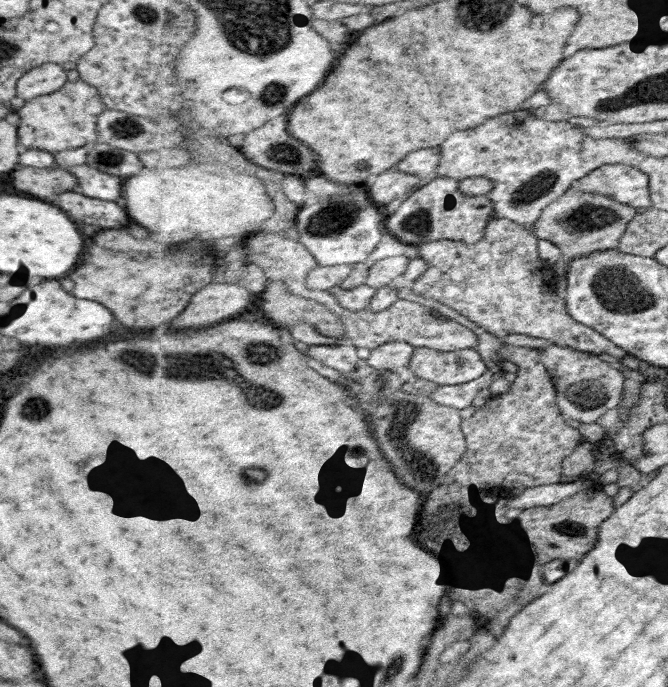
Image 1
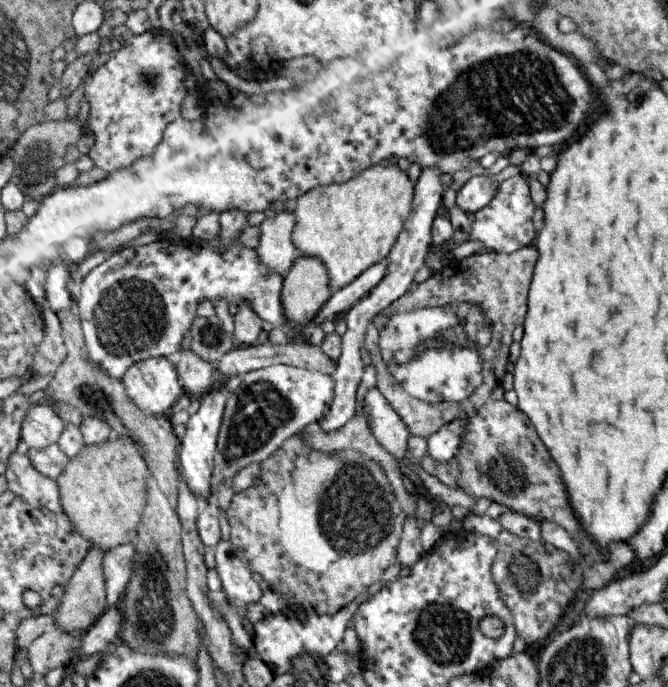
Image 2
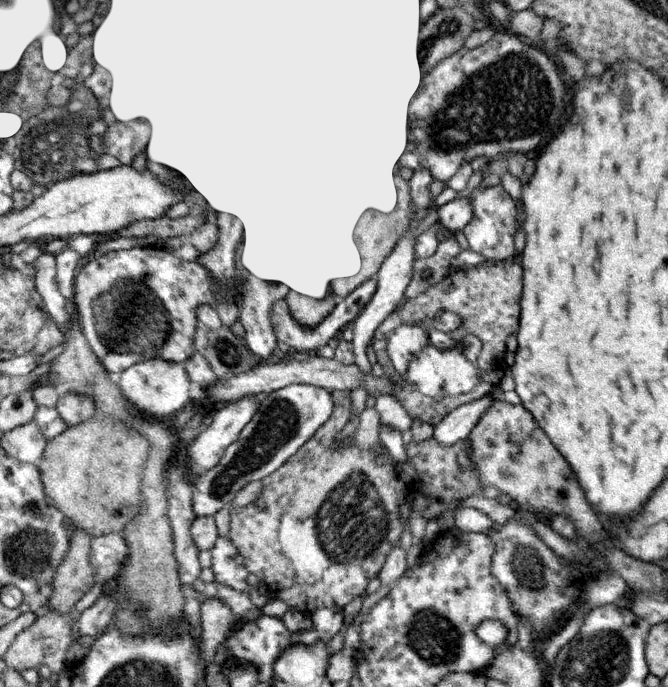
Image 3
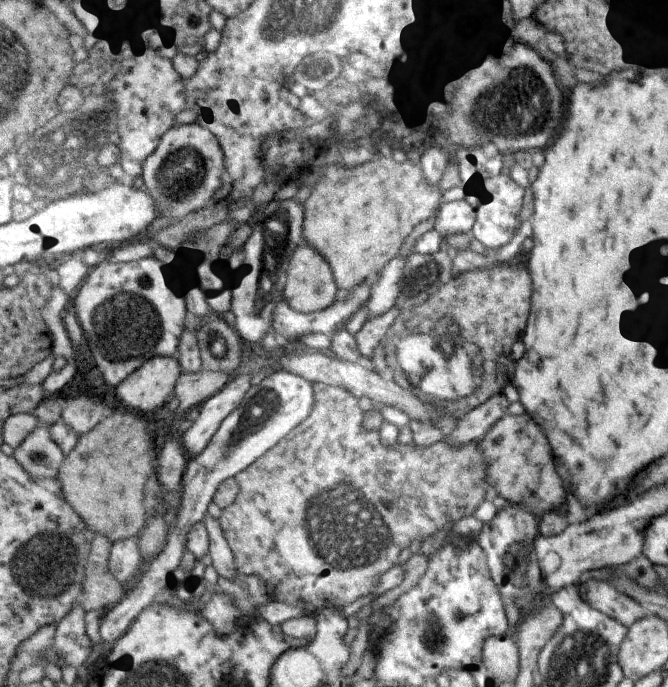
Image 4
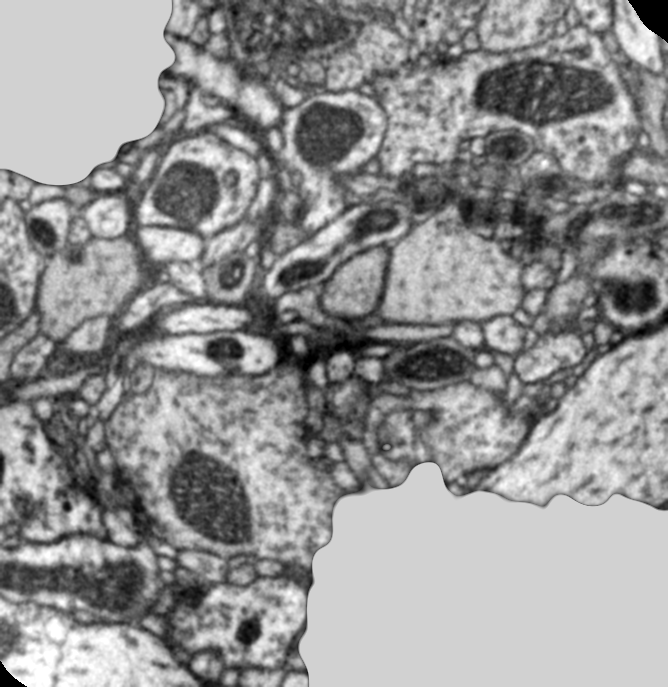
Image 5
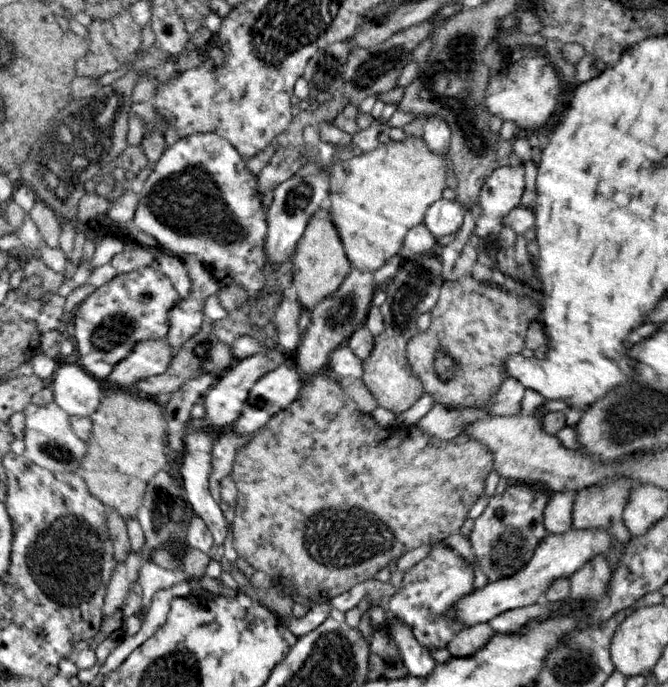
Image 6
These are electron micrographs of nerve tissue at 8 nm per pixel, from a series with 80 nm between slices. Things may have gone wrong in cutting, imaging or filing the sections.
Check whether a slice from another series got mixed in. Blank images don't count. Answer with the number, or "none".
1

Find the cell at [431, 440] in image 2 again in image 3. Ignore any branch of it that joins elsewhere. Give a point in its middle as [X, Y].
[456, 426]

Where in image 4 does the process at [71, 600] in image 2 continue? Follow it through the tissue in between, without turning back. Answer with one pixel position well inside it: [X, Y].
[103, 591]

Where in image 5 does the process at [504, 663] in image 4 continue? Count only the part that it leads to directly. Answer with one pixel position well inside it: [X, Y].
[257, 682]

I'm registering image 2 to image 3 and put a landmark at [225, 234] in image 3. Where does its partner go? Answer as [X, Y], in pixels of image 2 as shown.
[230, 227]

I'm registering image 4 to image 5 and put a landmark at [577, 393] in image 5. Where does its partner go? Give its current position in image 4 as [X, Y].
[542, 222]

